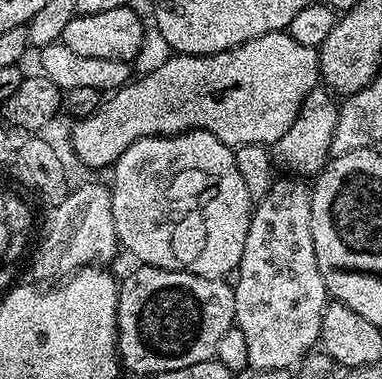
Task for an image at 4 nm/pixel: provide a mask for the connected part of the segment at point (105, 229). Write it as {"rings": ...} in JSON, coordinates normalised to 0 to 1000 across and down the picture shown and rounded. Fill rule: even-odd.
{"rings":[[[223,483],[215,493],[194,491],[178,520],[136,549],[139,570],[128,578],[128,602],[86,673],[86,726],[97,736],[128,736],[118,741],[168,741],[186,726],[199,726],[220,704],[246,699],[285,699],[312,665],[306,607],[301,604],[301,573],[296,570],[296,517],[288,496],[264,483]]]}

